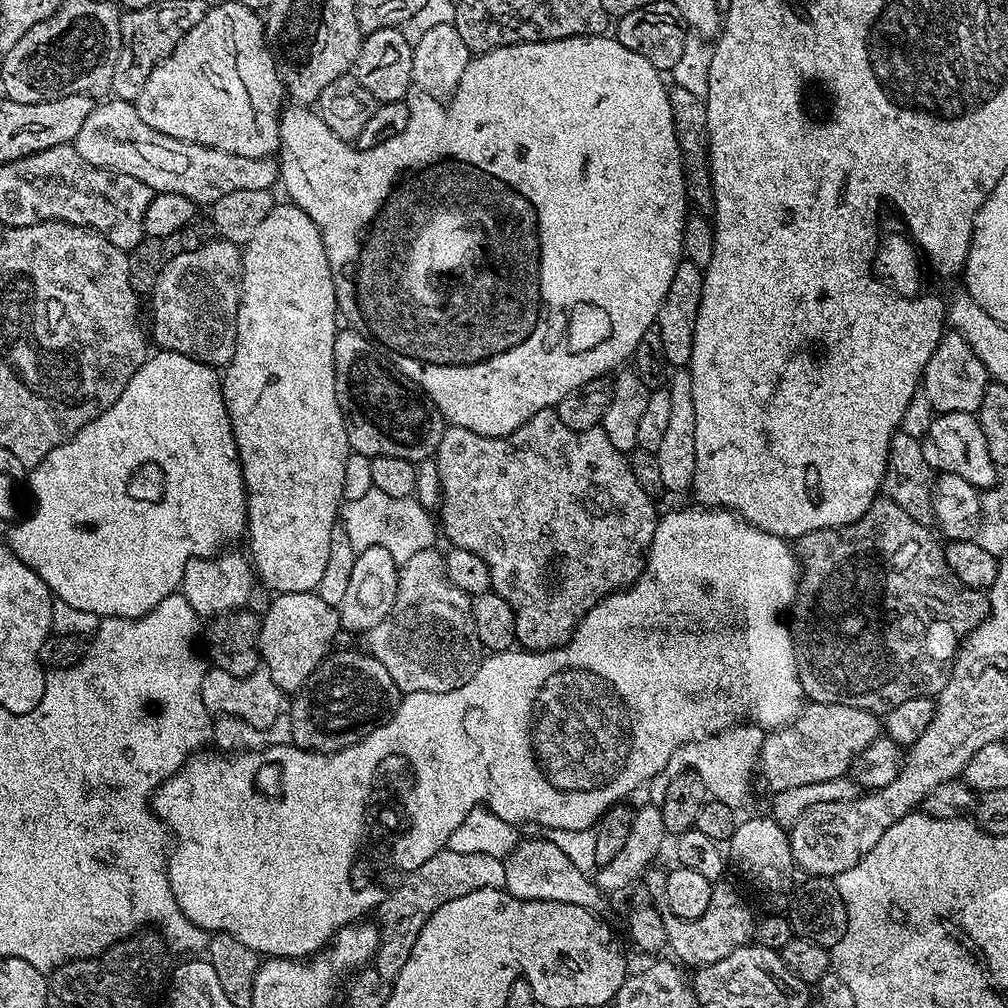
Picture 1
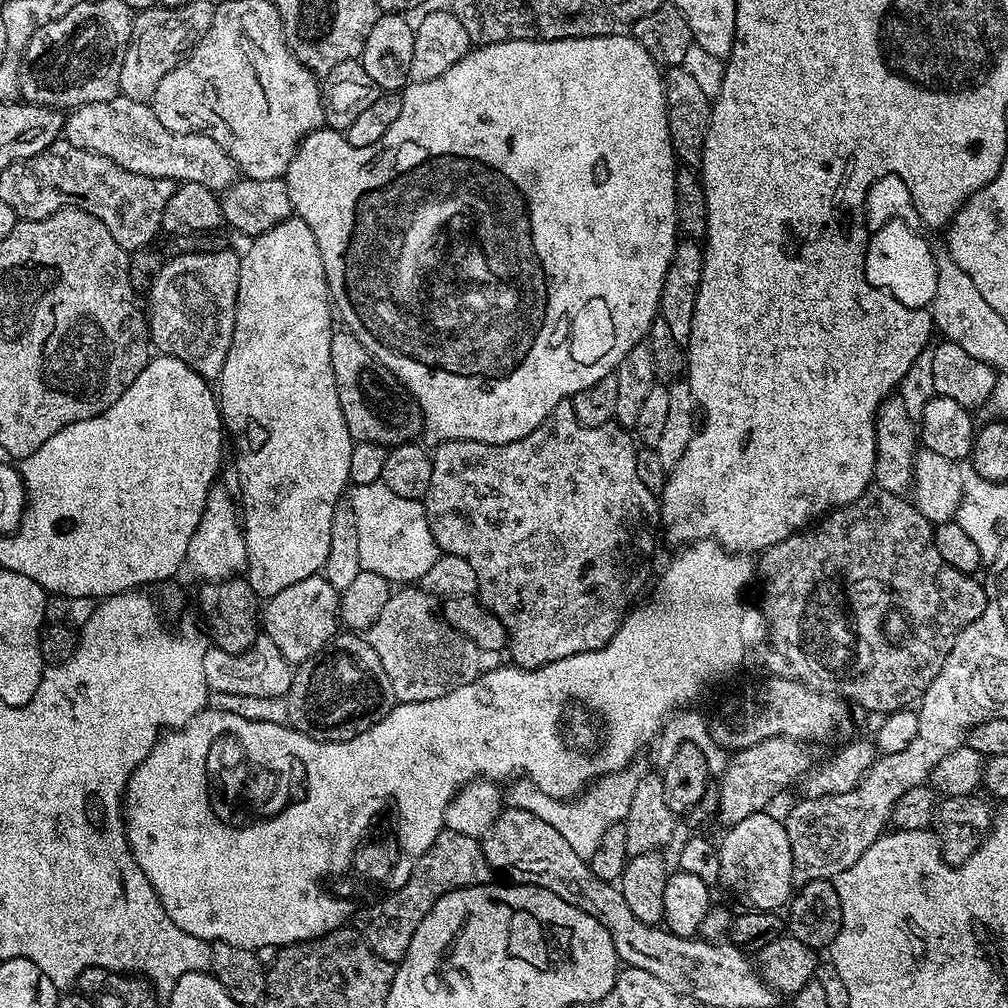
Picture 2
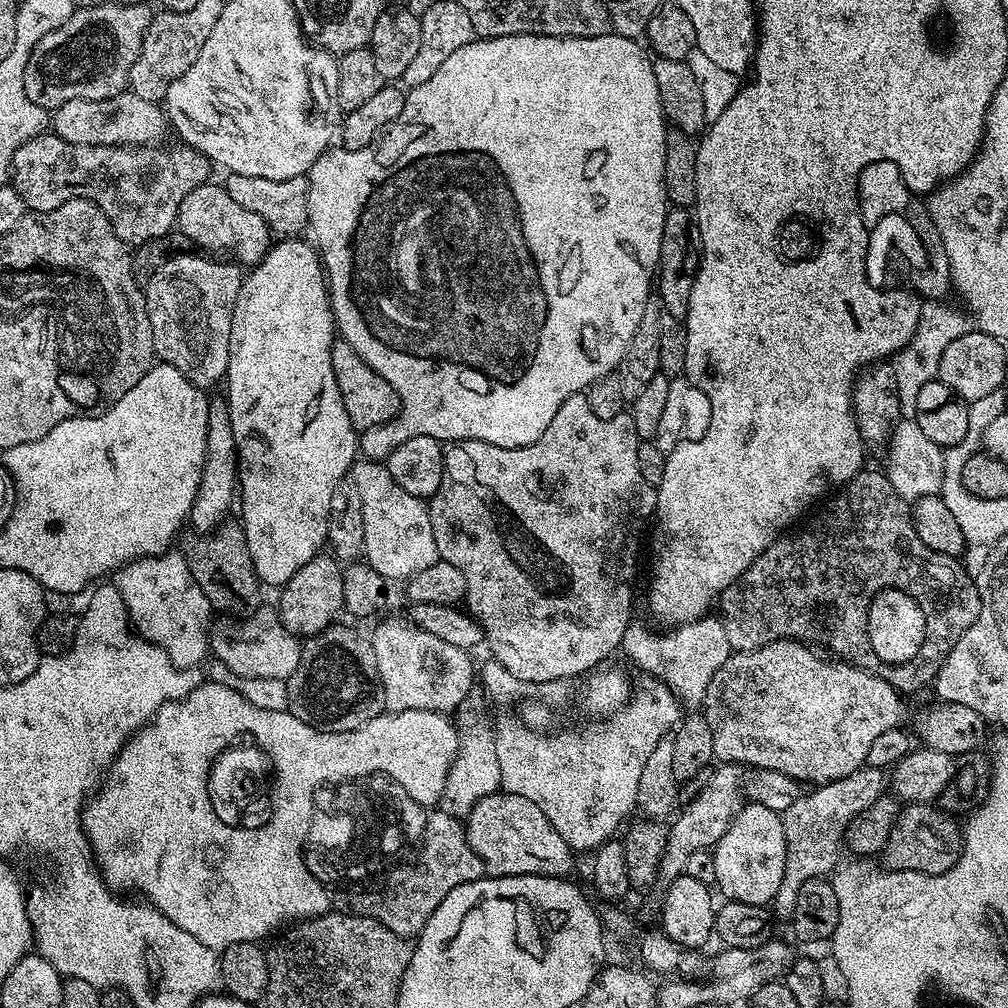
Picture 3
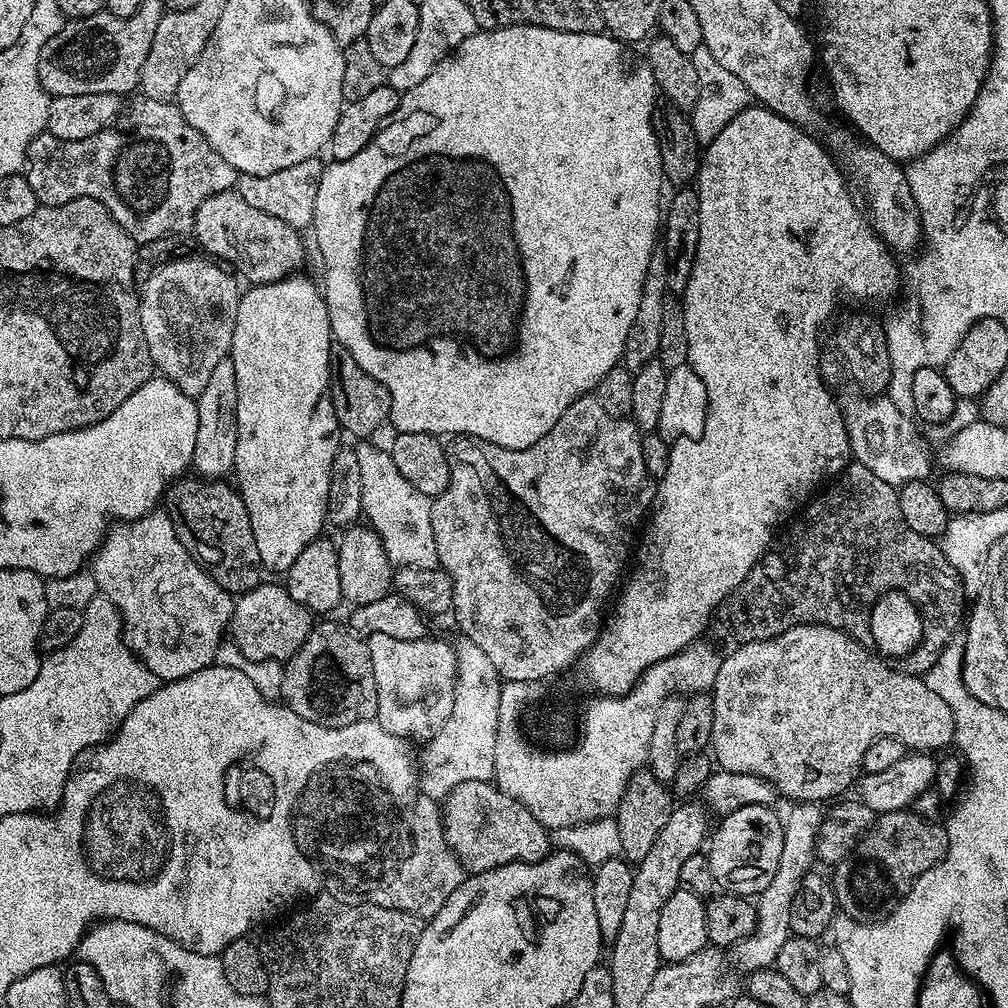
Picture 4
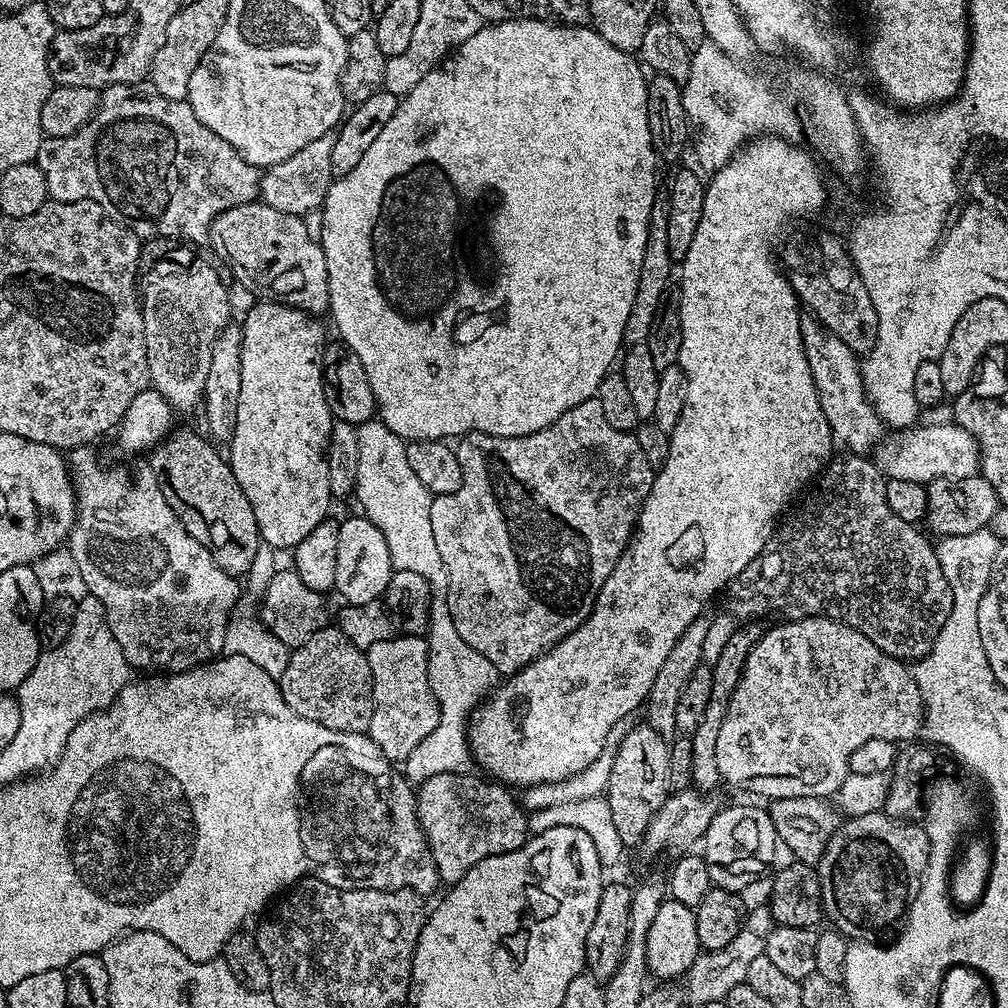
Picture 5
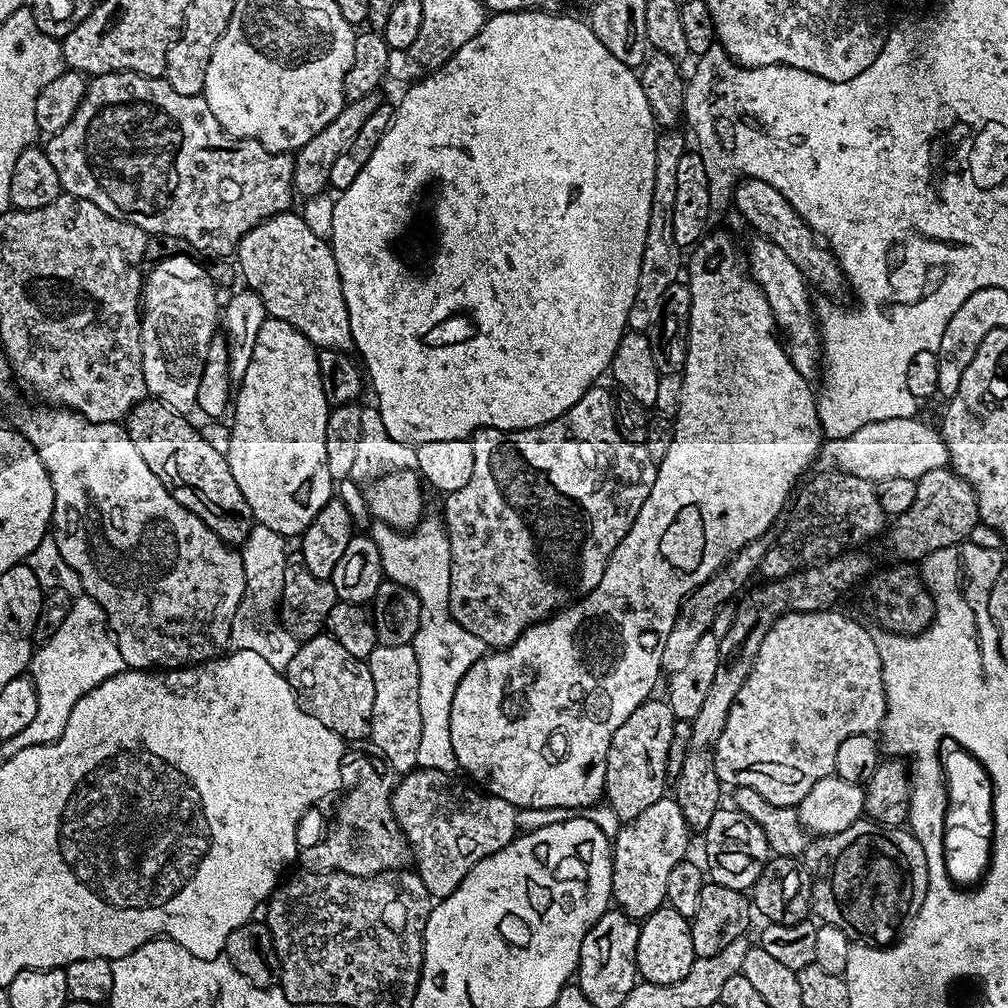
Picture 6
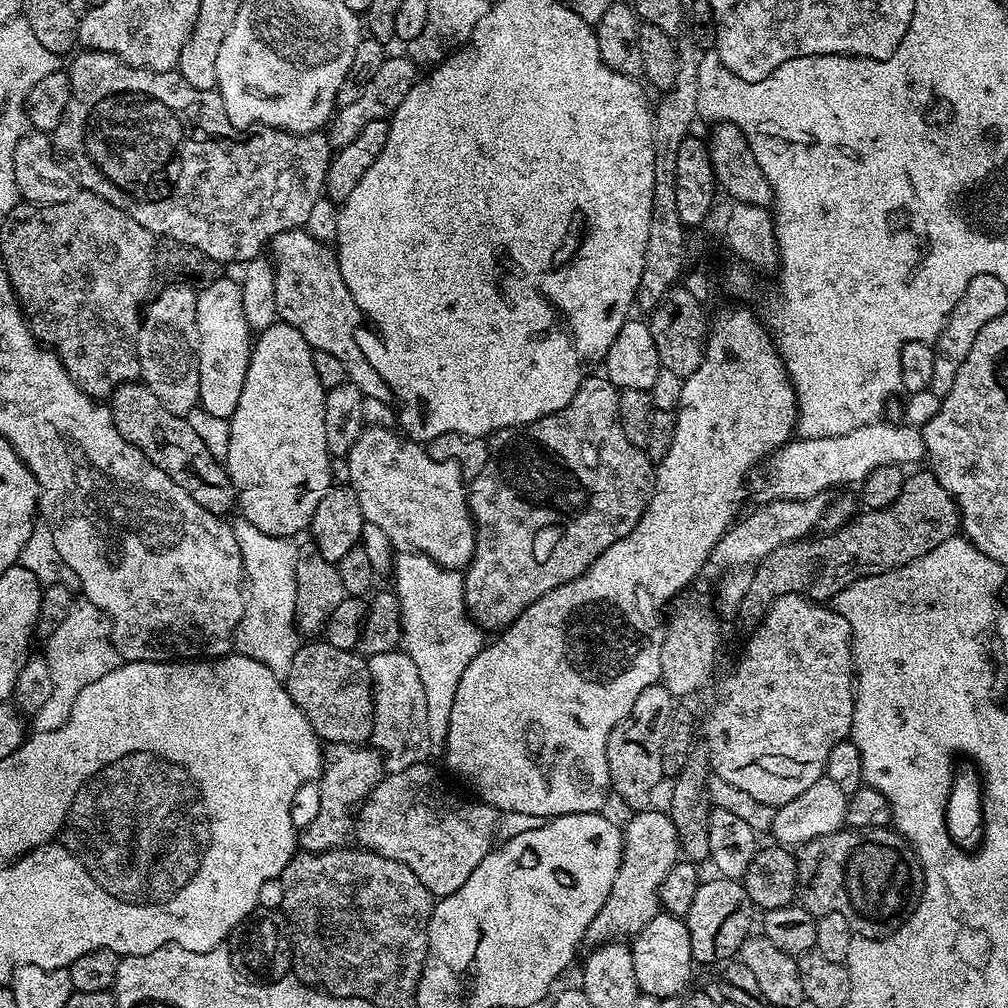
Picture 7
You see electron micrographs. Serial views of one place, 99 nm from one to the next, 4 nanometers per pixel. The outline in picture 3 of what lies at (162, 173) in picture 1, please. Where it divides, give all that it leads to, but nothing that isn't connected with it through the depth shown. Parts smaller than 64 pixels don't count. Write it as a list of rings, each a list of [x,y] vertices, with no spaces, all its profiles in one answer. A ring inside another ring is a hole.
[[[125,90],[114,98],[74,98],[74,102],[62,102],[62,106],[51,113],[50,128],[55,135],[75,144],[143,148],[159,145],[163,141],[160,139],[163,138],[164,131],[167,133],[170,125],[160,104],[151,104],[138,98],[138,94],[131,90]]]

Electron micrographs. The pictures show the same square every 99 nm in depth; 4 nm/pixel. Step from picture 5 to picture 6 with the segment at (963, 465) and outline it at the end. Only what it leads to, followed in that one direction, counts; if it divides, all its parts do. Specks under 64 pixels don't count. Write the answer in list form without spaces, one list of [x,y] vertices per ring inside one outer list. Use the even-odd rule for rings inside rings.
[[[916,416],[890,418],[886,422],[864,424],[858,430],[854,430],[854,434],[843,436],[837,440],[825,439],[818,457],[818,464],[821,464],[819,467],[824,470],[854,474],[858,478],[866,478],[873,482],[882,478],[910,478],[917,481],[922,474],[926,474],[930,470],[945,467],[948,464],[948,451],[943,435],[937,429],[935,432],[930,425],[923,424],[920,418]]]

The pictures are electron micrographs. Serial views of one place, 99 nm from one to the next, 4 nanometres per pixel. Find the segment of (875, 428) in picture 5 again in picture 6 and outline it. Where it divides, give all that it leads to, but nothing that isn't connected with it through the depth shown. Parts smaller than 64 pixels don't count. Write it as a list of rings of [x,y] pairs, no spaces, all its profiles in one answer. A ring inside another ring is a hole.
[[[756,234],[752,236],[753,240],[748,244],[748,252],[746,248],[746,267],[748,269],[749,276],[752,277],[752,281],[757,284],[758,287],[762,290],[762,294],[766,298],[766,302],[770,302],[770,310],[772,311],[772,317],[776,320],[776,327],[778,329],[779,335],[782,337],[783,346],[786,350],[786,354],[790,358],[790,362],[794,362],[794,370],[798,370],[798,374],[802,374],[804,379],[812,382],[815,381],[816,376],[816,360],[818,364],[818,357],[821,355],[822,352],[822,345],[820,342],[820,330],[818,327],[818,316],[817,313],[814,311],[814,304],[812,308],[812,300],[808,297],[808,288],[810,289],[809,281],[805,280],[804,275],[802,274],[802,270],[798,270],[798,266],[794,266],[794,262],[790,262],[789,256],[781,250],[778,246],[774,244],[774,242],[770,242],[766,237]]]

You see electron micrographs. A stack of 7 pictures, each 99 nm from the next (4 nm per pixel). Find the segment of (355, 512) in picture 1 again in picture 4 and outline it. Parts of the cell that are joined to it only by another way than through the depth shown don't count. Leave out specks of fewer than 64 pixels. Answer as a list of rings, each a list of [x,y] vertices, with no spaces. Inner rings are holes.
[[[360,442],[355,445],[358,466],[362,473],[362,516],[370,527],[382,538],[386,546],[386,558],[396,568],[435,568],[440,563],[438,546],[434,546],[434,526],[432,525],[432,500],[422,490],[414,490],[406,477],[394,466],[394,458],[387,447],[379,448],[376,442]]]

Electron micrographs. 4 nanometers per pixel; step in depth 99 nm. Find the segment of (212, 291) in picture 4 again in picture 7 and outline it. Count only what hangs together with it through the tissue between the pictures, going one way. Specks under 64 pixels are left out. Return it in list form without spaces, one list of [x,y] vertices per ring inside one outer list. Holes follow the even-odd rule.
[[[173,282],[162,290],[160,300],[145,307],[136,339],[136,353],[140,359],[139,379],[174,414],[184,416],[199,405],[199,334],[195,321],[197,289],[188,282]]]

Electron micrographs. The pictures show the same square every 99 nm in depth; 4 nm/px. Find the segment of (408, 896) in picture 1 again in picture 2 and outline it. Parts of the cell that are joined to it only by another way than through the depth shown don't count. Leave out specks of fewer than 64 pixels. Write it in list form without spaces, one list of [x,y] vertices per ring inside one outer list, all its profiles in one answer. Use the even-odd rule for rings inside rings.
[[[447,830],[436,835],[434,846],[430,846],[430,850],[415,861],[414,867],[413,872],[411,869],[407,873],[403,881],[405,884],[393,896],[385,895],[375,906],[365,907],[354,920],[355,927],[372,947],[374,954],[394,965],[399,964],[404,957],[405,950],[410,946],[410,938],[414,938],[414,930],[418,930],[422,918],[430,914],[438,898],[459,888],[473,888],[475,884],[489,883],[494,876],[483,843],[477,837]]]

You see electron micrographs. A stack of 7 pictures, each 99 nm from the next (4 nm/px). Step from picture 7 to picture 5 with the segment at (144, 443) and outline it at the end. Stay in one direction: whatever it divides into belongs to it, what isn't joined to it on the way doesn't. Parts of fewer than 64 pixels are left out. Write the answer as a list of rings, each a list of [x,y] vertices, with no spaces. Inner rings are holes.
[[[173,431],[151,449],[152,472],[160,493],[170,502],[170,510],[178,514],[182,526],[190,538],[198,538],[206,550],[230,575],[243,577],[254,562],[254,554],[262,546],[258,522],[254,522],[254,510],[234,478],[231,463],[216,453],[217,445],[211,439],[199,436],[196,432]]]

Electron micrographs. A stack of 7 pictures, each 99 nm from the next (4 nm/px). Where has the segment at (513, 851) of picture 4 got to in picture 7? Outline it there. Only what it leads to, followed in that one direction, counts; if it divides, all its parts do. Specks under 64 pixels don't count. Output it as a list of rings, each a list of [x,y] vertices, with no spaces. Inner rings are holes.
[[[425,762],[405,772],[387,773],[359,805],[354,836],[360,839],[361,849],[410,866],[418,882],[433,898],[439,898],[454,894],[474,874],[474,866],[492,851],[498,836],[498,813],[479,798],[463,800],[455,796],[430,765]]]

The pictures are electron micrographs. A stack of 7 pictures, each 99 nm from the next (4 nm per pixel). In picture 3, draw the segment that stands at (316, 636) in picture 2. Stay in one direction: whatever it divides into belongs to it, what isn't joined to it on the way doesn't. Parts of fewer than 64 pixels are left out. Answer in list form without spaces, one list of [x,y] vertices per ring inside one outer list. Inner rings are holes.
[[[321,554],[310,558],[288,584],[283,585],[278,611],[282,626],[290,630],[298,638],[311,638],[317,636],[322,630],[331,628],[341,619],[344,612],[344,595],[342,582],[344,573],[341,563],[331,554]]]

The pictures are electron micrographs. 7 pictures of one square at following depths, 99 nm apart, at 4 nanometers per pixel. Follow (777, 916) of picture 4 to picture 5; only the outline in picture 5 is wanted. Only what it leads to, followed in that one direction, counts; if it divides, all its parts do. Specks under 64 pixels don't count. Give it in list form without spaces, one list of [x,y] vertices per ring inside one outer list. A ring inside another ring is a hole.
[[[767,906],[749,907],[744,917],[742,930],[738,930],[738,934],[734,934],[732,941],[728,945],[722,946],[722,950],[701,951],[694,966],[690,966],[688,975],[682,984],[687,1003],[689,1000],[696,1006],[703,1006],[706,1002],[727,1001],[730,990],[734,990],[734,986],[745,983],[746,974],[750,965],[753,964],[754,958],[764,955],[766,938],[770,938],[773,927],[771,908]]]

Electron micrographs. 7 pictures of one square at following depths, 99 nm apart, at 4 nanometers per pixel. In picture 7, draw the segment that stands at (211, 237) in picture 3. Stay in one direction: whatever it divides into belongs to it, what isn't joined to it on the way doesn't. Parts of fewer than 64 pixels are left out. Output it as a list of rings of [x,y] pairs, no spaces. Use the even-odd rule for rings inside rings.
[[[291,228],[278,234],[270,242],[270,259],[276,270],[274,294],[276,315],[283,323],[294,326],[302,338],[314,350],[326,350],[333,358],[342,362],[348,375],[347,383],[358,386],[362,394],[370,398],[391,401],[393,394],[388,389],[385,373],[375,368],[373,357],[364,353],[356,331],[362,325],[360,307],[354,302],[346,282],[342,278],[336,253],[320,240],[315,240],[304,228]]]

